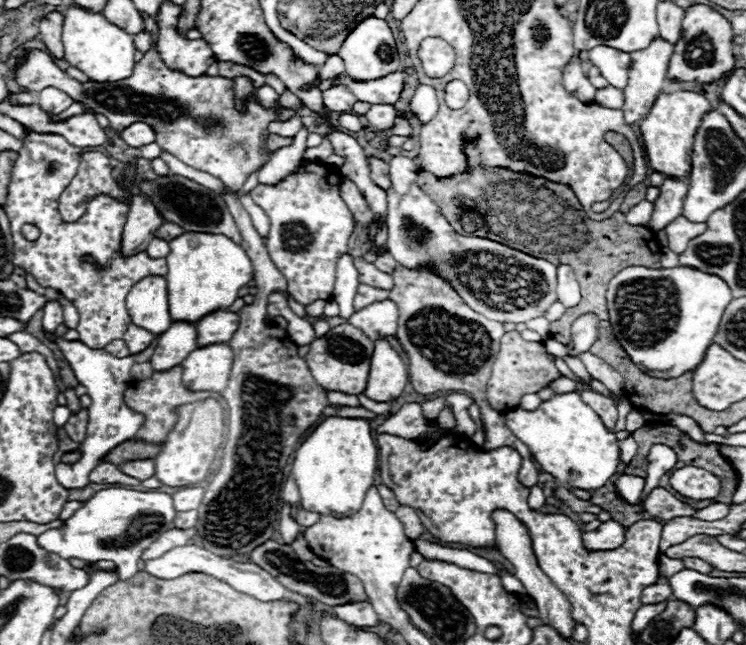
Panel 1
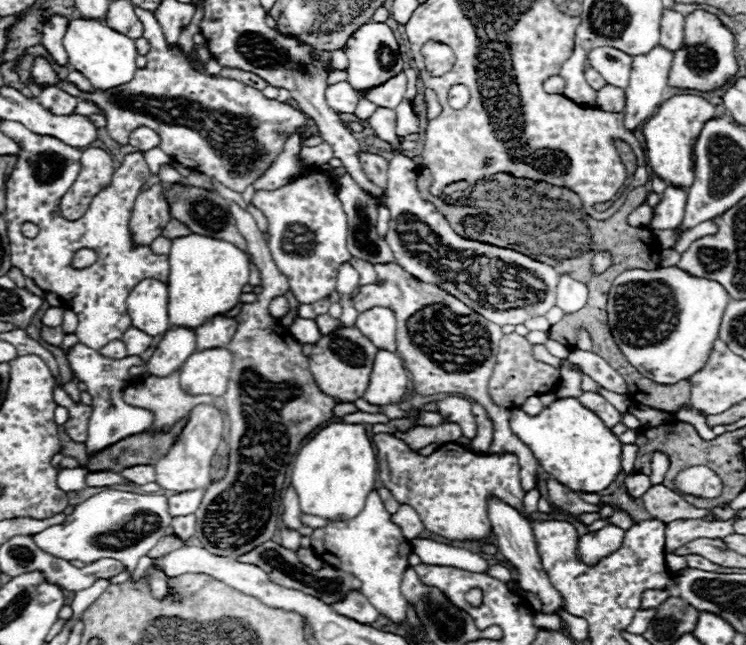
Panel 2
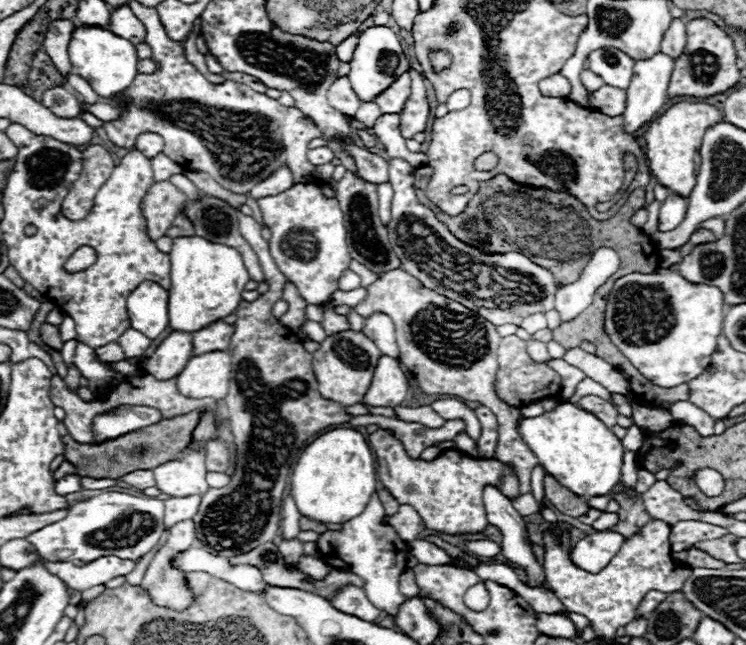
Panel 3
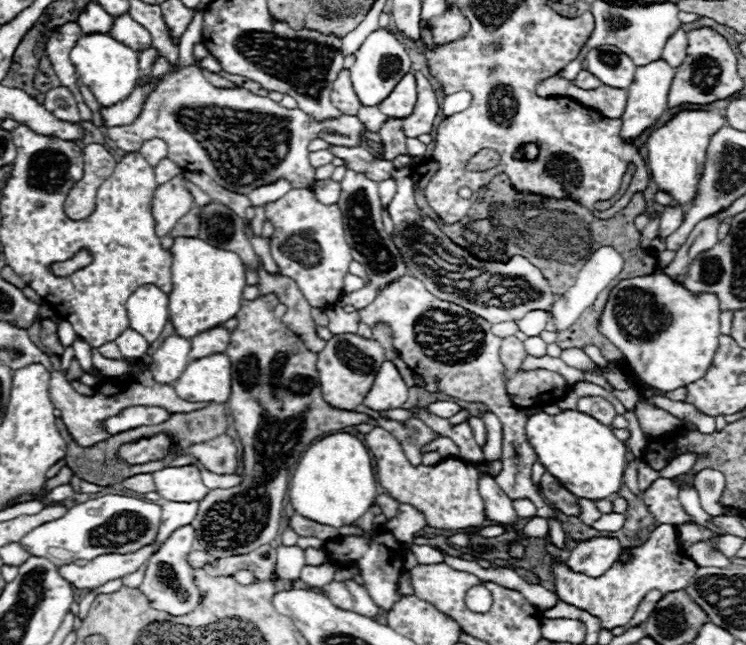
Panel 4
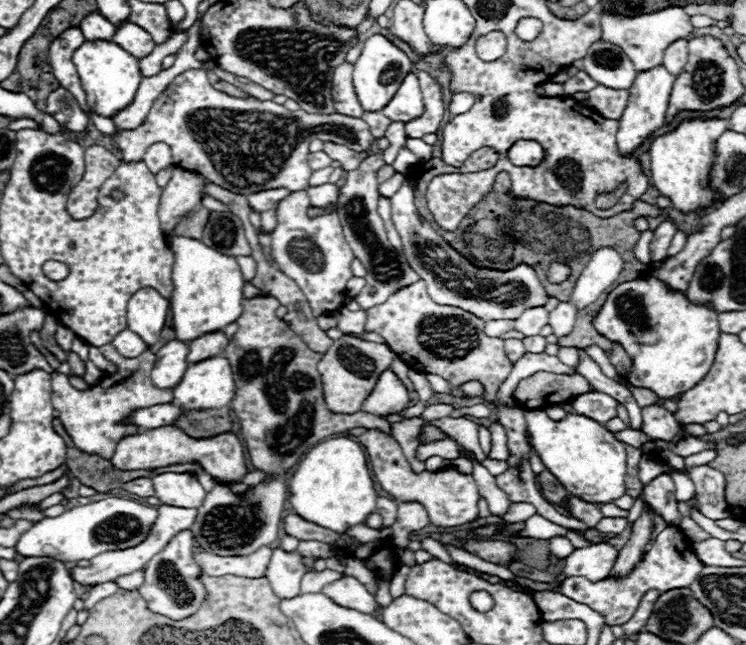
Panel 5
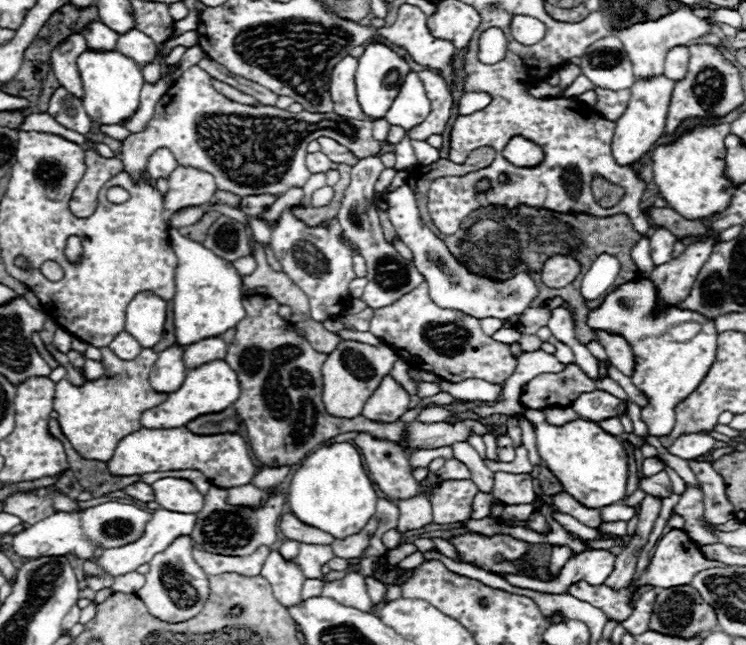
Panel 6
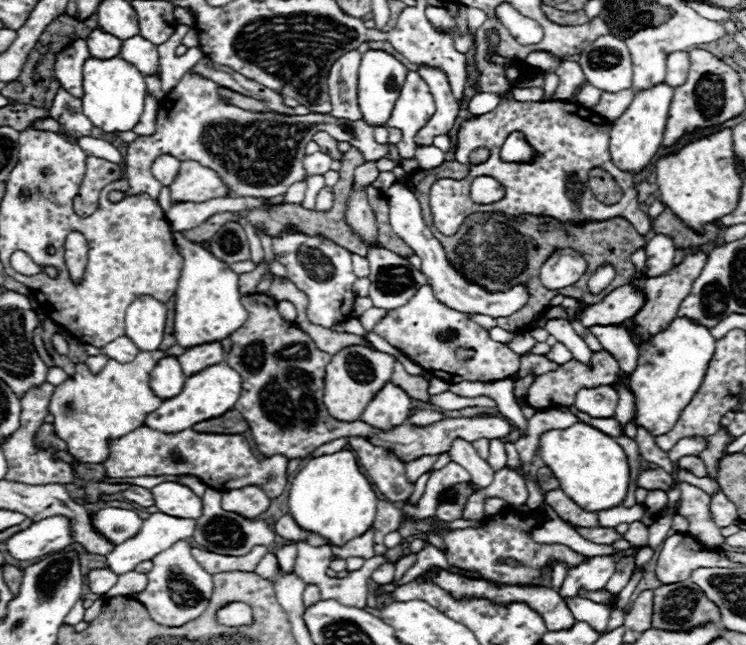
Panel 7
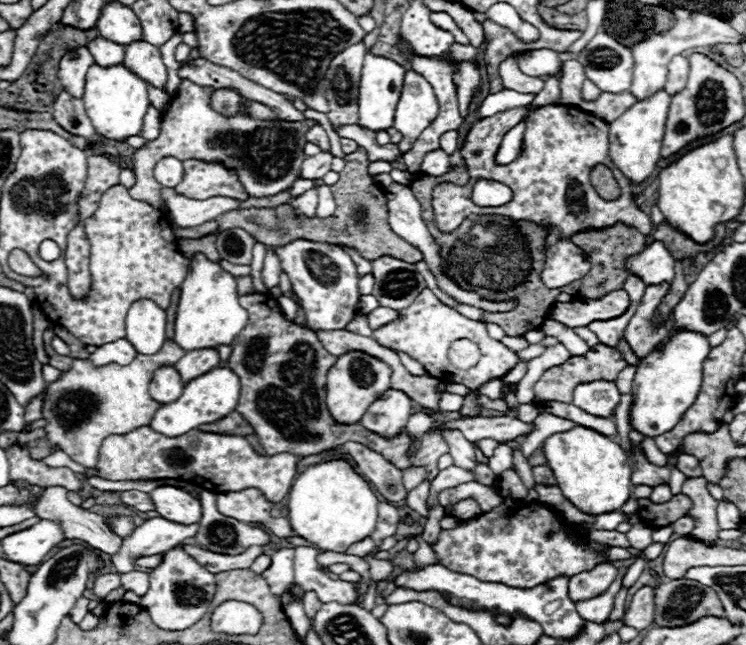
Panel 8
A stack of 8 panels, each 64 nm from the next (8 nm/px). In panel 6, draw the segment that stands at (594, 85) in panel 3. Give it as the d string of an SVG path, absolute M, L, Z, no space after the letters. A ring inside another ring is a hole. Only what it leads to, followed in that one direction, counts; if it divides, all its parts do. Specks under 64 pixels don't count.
M582 74L580 78L576 78L576 82L574 82L574 84L572 84L564 94L566 94L566 98L574 98L574 100L576 100L582 92L586 92L586 90L590 90L590 88L592 88L590 80Z

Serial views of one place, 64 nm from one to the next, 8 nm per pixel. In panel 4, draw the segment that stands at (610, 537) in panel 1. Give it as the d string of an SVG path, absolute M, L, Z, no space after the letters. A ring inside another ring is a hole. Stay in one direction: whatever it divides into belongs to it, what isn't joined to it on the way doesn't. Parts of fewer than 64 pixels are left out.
M592 538L592 540L580 542L572 550L566 564L572 572L598 578L612 568L620 552L622 552L622 546L616 538Z

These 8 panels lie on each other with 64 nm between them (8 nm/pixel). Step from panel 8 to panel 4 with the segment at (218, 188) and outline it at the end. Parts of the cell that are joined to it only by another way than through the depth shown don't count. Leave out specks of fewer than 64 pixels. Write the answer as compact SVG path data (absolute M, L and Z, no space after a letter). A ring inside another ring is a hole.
M186 172L174 176L170 182L160 184L152 202L152 214L156 220L156 234L166 236L174 224L190 212L194 200L186 188Z

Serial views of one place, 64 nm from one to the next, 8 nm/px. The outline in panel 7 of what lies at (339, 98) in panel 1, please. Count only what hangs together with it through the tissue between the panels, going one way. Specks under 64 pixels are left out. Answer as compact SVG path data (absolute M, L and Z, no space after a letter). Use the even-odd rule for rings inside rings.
M350 50L344 56L340 56L328 72L328 96L332 100L330 114L334 118L350 118L350 120L362 118L356 100L360 60L362 54L358 50Z

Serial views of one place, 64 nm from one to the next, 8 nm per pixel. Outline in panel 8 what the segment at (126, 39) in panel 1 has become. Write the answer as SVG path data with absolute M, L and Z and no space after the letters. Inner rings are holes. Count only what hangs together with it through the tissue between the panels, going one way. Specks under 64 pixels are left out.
M94 64L86 76L86 88L82 100L96 132L116 142L126 142L130 136L138 136L142 132L144 116L150 106L148 86L134 72L128 72L126 66L102 68Z

